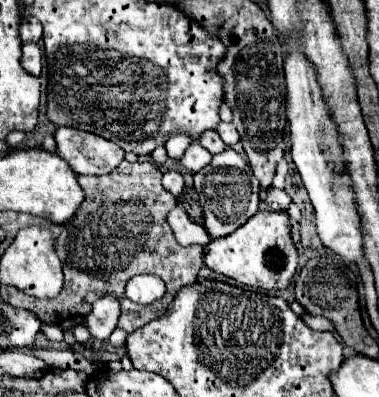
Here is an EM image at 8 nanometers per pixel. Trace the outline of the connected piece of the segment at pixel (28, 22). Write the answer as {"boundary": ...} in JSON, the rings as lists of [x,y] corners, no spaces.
{"boundary":[[[21,18],[19,32],[21,32],[23,42],[39,42],[41,40],[41,24],[39,24],[39,20]]]}

